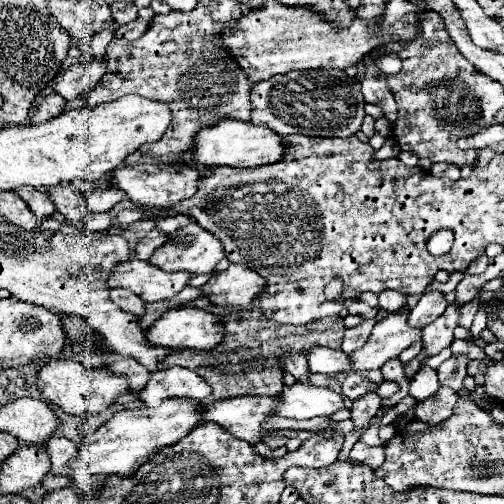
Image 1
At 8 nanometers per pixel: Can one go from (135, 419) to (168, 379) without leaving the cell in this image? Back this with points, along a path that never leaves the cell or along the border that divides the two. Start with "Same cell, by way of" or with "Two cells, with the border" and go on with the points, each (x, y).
Two cells, with the border (143, 406), (158, 407), (164, 400), (169, 400), (172, 398), (190, 399), (193, 400), (199, 406)

